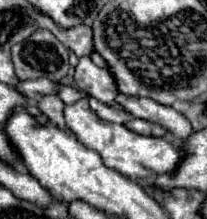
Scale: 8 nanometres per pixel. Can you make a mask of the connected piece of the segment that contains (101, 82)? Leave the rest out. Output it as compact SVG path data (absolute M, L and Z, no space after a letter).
M88 56L80 58L76 72L74 72L74 80L76 80L78 88L82 92L86 92L88 96L94 96L96 100L100 100L106 106L122 110L122 106L116 102L118 88L114 84L114 78L110 76L110 72L106 68L98 68Z

